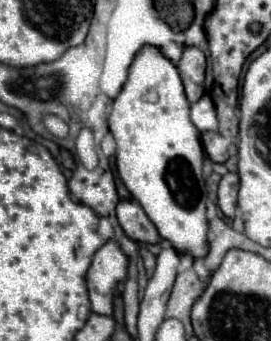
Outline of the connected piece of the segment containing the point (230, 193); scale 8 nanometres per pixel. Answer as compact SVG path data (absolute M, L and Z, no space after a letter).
M226 173L218 185L218 205L226 217L234 217L236 213L238 187L240 187L238 173Z

